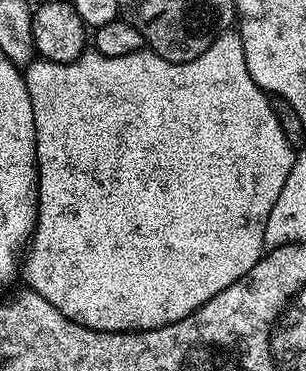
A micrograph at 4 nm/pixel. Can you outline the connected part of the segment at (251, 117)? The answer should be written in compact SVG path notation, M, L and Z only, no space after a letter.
M222 32L212 46L206 46L205 51L198 58L193 58L189 62L168 62L166 58L161 58L148 48L136 50L131 56L103 56L96 52L86 52L81 57L76 58L74 62L47 62L44 60L34 60L24 67L25 83L27 92L31 96L31 112L35 116L35 148L37 149L37 222L33 225L33 237L27 243L27 249L23 254L23 274L28 289L33 290L43 300L55 304L67 320L75 320L75 324L83 324L92 330L157 330L161 326L173 324L183 320L187 316L195 313L198 306L207 304L219 292L231 288L231 284L238 282L247 272L255 266L261 259L263 251L266 249L265 236L263 233L263 224L267 220L265 215L265 186L257 182L261 174L257 174L257 146L261 142L285 142L283 128L272 110L270 95L264 90L255 88L249 90L251 72L241 74L241 61L245 58L245 43L241 41L241 35L237 32Z

